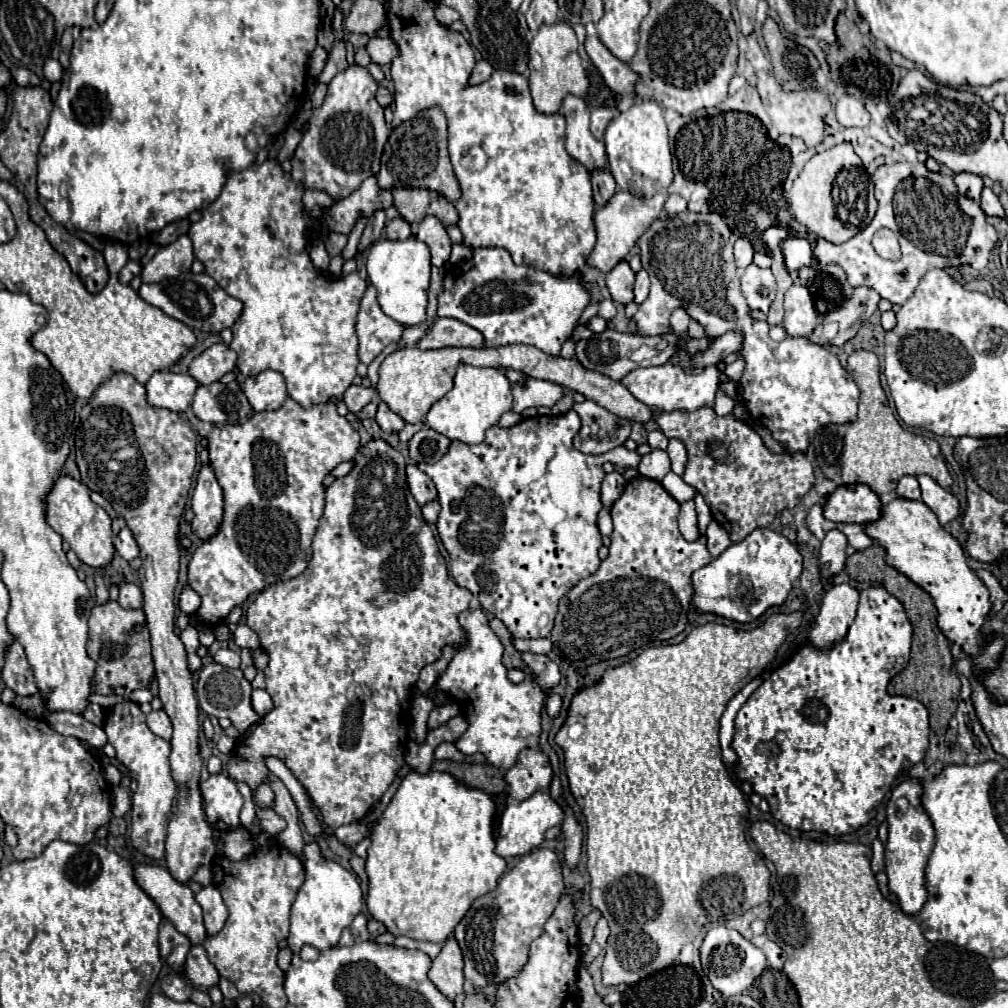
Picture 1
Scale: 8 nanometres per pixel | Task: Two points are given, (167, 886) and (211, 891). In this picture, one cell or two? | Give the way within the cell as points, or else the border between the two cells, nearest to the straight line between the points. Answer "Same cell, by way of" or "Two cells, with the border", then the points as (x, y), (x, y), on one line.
Two cells, with the border (195, 896), (198, 905), (200, 905), (200, 907), (202, 908), (203, 922), (204, 927), (206, 928), (207, 936)

